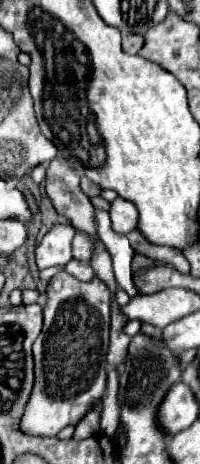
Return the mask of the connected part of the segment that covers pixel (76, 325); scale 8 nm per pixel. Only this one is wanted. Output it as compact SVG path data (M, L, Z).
M59 271L47 285L49 301L43 309L43 331L33 343L35 385L25 405L19 429L27 435L55 437L61 429L77 425L105 395L107 349L111 323L111 291L99 277L79 281Z

